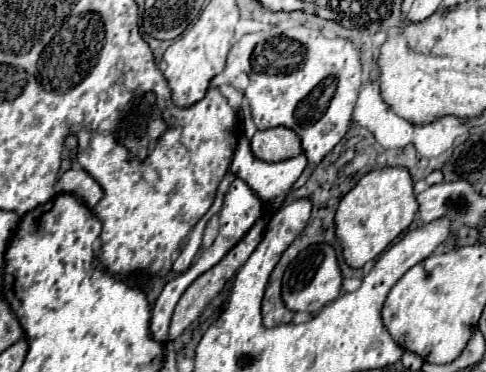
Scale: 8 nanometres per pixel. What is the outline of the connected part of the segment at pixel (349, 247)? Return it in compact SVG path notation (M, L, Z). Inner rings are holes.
M386 167L366 173L354 189L344 195L334 217L336 237L342 245L342 255L348 267L360 269L366 261L376 259L402 231L408 229L416 213L418 201L408 169Z

